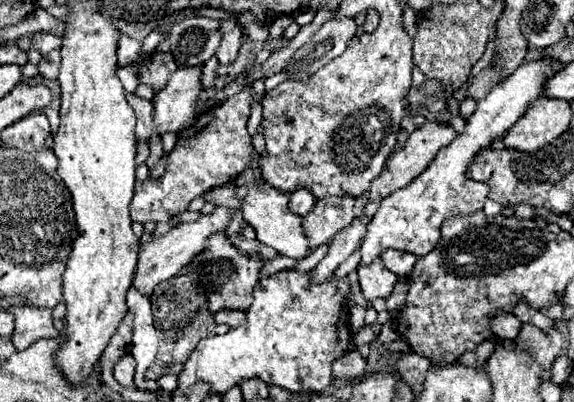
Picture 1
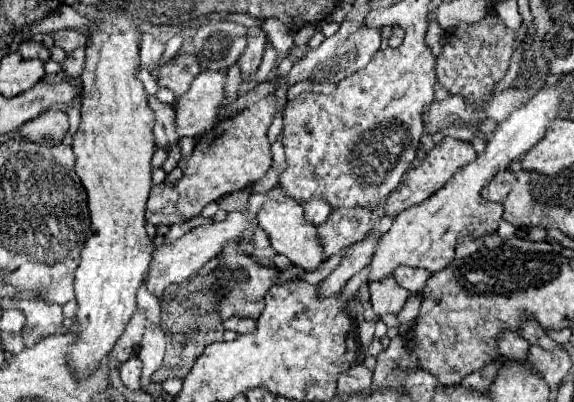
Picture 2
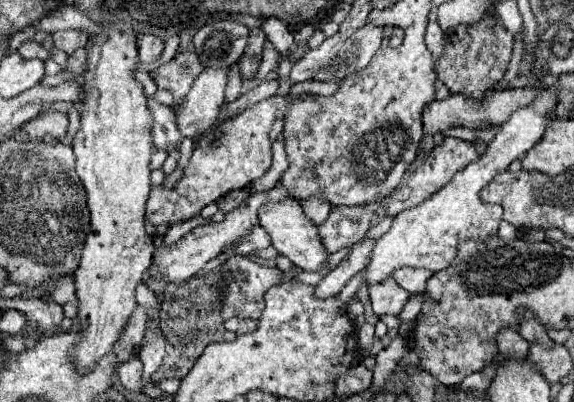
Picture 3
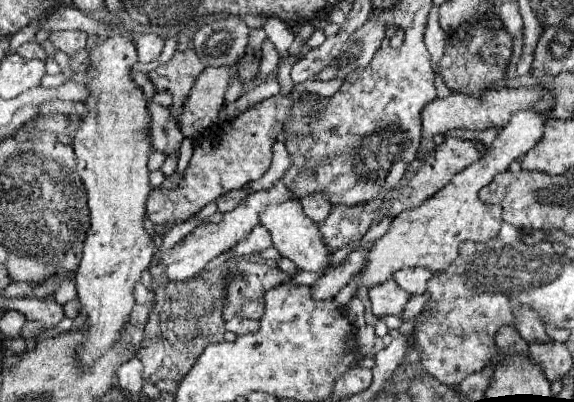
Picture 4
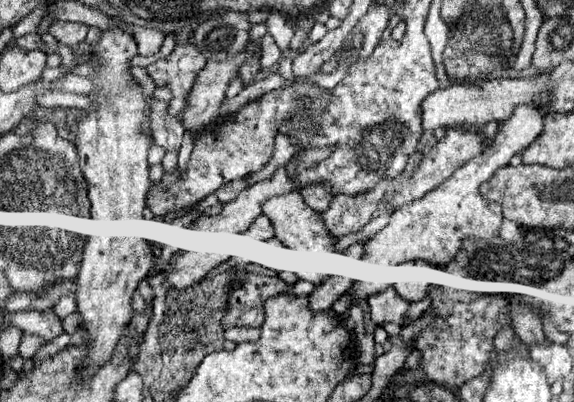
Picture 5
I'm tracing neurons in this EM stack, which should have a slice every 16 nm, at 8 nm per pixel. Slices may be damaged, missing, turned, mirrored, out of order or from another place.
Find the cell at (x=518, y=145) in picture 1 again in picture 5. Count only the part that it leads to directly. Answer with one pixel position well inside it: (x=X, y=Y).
(x=567, y=138)

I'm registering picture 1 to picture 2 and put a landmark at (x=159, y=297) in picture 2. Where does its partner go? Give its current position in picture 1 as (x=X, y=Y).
(x=148, y=295)

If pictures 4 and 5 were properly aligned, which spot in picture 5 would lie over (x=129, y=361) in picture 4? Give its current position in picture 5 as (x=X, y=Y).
(x=127, y=375)

